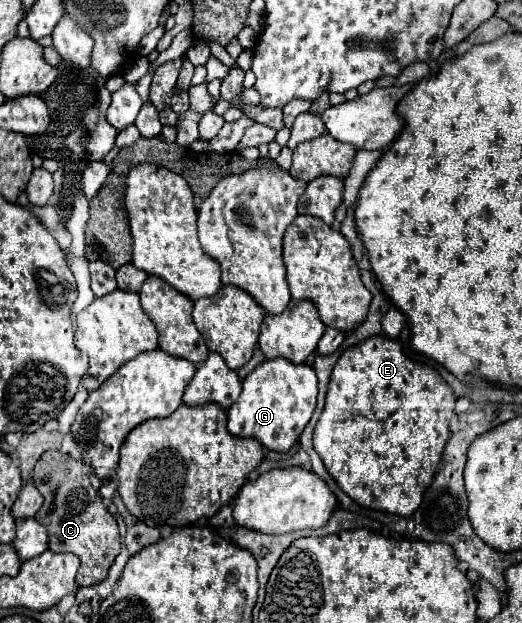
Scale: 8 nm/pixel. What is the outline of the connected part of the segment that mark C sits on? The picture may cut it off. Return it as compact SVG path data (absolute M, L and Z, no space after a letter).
M57 450L47 452L33 470L33 482L45 498L45 504L37 512L37 520L49 528L49 548L53 552L71 552L81 558L81 568L77 572L79 586L93 586L105 580L121 550L117 522L101 504L99 488L87 470L89 468L81 460Z

